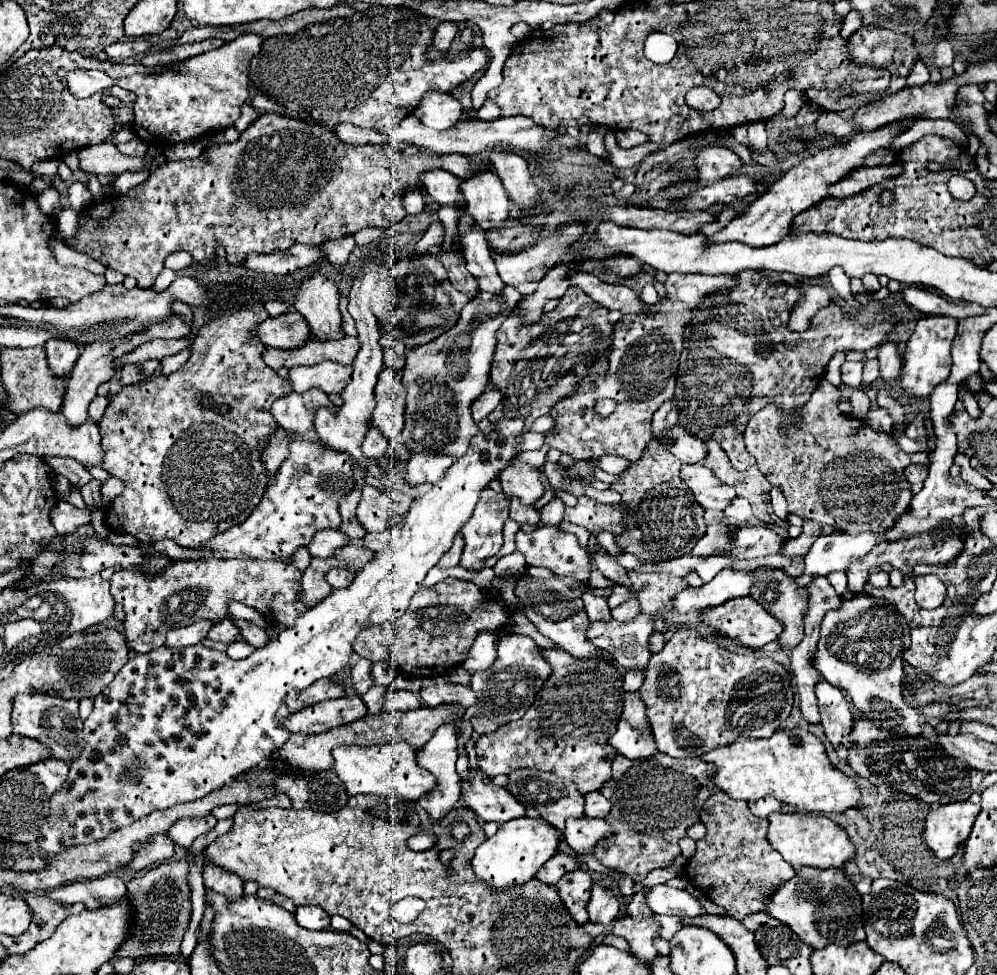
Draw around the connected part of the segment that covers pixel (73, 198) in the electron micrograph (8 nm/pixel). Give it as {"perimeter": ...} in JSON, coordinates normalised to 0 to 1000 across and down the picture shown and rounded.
{"perimeter":[[[73,188],[69,192],[69,210],[71,210],[71,214],[79,216],[89,208],[91,208],[91,198],[89,198],[87,190],[85,188]]]}

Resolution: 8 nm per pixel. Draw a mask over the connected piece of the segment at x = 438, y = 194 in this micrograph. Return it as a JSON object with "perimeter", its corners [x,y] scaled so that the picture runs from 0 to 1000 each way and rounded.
{"perimeter":[[[426,175],[420,179],[420,190],[440,208],[440,210],[458,210],[464,221],[468,221],[466,204],[462,200],[462,184],[448,175]]]}

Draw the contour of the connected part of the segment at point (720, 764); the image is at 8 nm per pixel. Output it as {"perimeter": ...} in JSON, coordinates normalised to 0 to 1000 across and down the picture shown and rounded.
{"perimeter":[[[809,748],[779,750],[771,758],[741,756],[735,764],[719,766],[703,778],[719,787],[715,803],[735,819],[753,824],[773,815],[791,828],[821,834],[848,834],[864,828],[864,813],[858,799],[836,787],[825,762]]]}

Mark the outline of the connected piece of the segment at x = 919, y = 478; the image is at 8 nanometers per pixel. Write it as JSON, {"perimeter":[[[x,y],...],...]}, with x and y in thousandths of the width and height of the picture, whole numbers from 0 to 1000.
{"perimeter":[[[912,477],[908,481],[908,489],[912,495],[926,495],[930,489],[930,477]]]}

